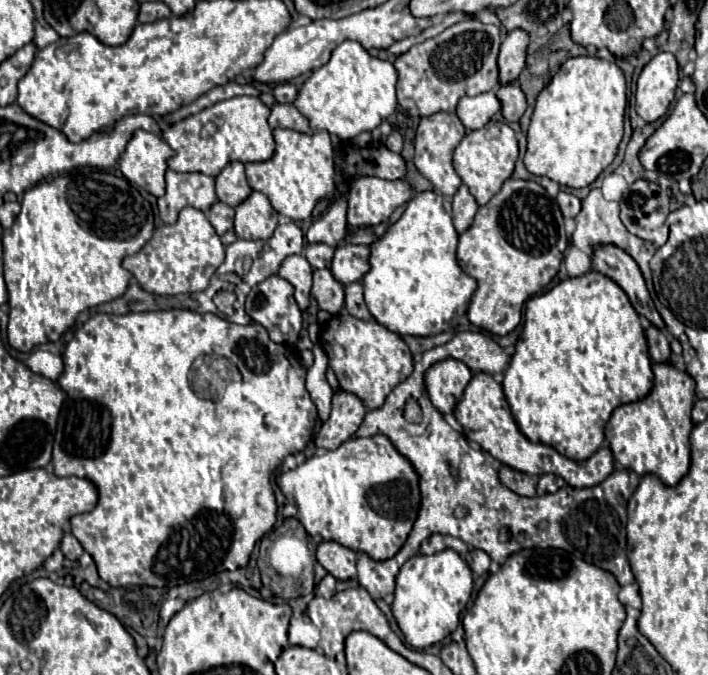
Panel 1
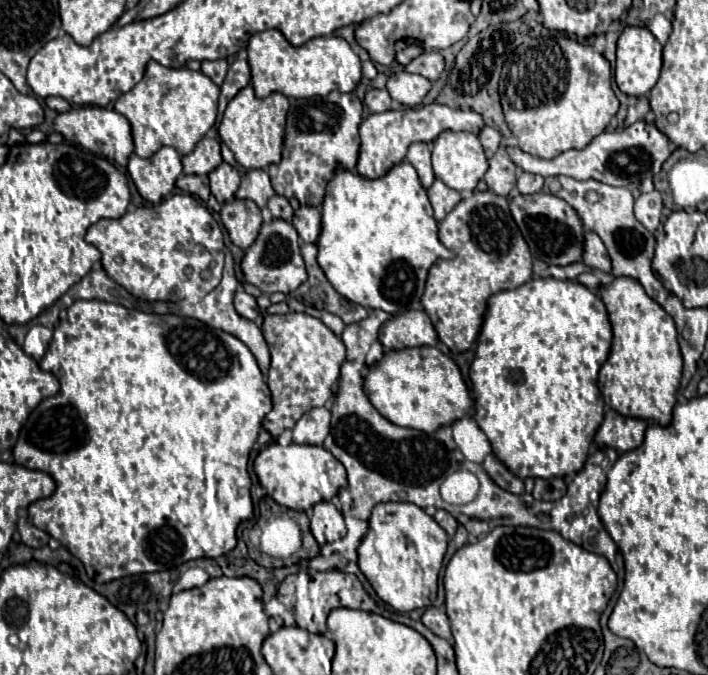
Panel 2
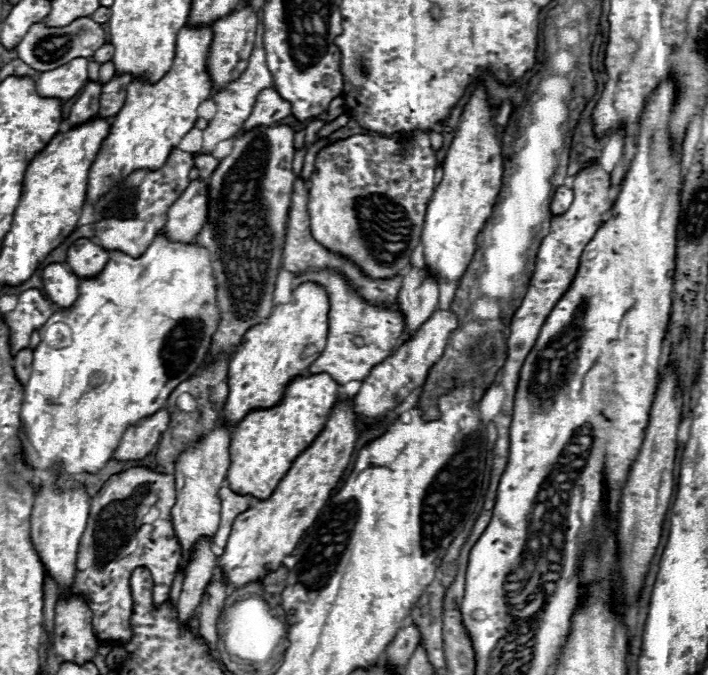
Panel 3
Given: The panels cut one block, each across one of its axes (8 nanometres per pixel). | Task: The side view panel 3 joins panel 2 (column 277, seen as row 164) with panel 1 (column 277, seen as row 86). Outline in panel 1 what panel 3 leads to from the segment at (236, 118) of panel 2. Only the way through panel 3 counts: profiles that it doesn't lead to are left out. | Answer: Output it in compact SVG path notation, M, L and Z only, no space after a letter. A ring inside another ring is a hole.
M274 128L276 150L270 160L246 164L246 178L252 190L258 190L268 196L272 208L278 214L288 216L290 220L306 220L312 214L312 208L318 200L334 192L334 148L330 134L326 130L314 134L302 134L296 130Z

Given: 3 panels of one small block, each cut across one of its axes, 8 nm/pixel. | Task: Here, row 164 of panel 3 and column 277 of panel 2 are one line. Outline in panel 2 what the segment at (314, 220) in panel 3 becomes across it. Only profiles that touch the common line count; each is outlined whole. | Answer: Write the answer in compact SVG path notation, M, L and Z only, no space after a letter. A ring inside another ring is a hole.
M288 312L282 316L268 314L262 324L264 338L270 348L272 364L268 372L268 388L272 394L272 412L266 414L262 426L278 438L286 428L294 428L296 420L314 406L324 406L332 398L332 386L340 376L344 362L344 342L332 334L318 318L308 314Z

